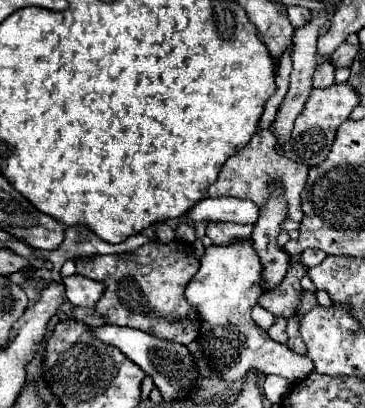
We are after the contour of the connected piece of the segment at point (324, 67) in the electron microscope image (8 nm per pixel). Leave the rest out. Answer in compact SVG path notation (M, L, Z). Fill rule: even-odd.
M321 62L313 74L313 86L315 88L327 88L331 86L335 80L333 80L333 72L335 68L329 64L329 62Z

